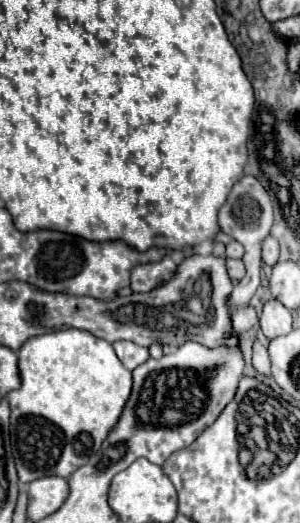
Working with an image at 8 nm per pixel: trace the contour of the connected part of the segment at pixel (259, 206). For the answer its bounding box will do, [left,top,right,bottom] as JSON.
[219,175,273,311]

